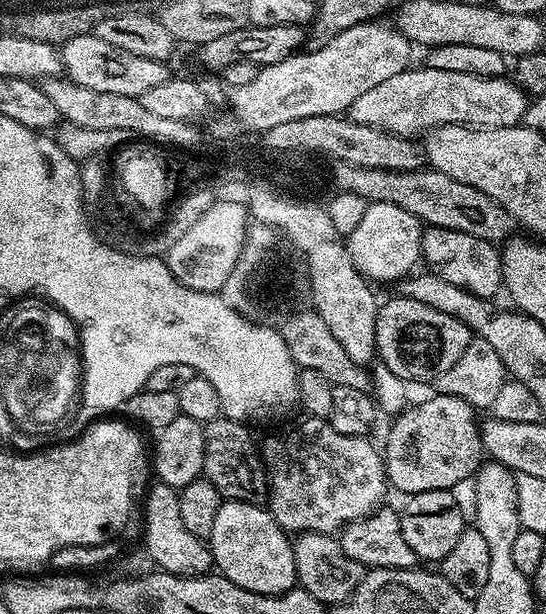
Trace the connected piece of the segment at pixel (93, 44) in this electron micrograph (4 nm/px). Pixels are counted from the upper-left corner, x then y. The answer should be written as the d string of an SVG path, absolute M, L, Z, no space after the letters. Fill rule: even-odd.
M93 32L68 39L60 52L65 76L80 87L88 87L88 91L112 91L112 95L141 99L144 91L152 91L152 87L164 83L168 76L167 62L144 59L141 55L120 51L112 47L112 43L104 43L104 39L94 36Z

